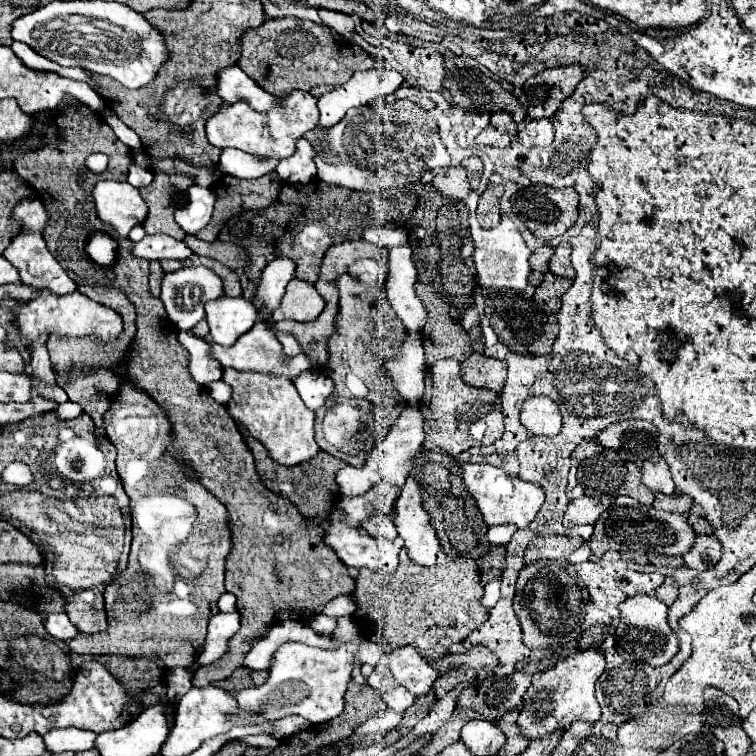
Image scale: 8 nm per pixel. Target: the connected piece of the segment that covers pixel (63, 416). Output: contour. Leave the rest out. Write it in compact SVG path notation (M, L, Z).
M67 400L65 404L59 404L59 406L53 410L53 414L55 414L57 420L73 420L73 418L77 418L81 412L83 412L81 406L75 404L75 402L71 402L71 400Z

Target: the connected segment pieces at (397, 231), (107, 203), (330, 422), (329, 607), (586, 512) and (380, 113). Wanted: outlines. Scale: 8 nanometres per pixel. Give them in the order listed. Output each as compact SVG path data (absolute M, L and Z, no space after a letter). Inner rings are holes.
M371 226L365 230L363 240L377 246L403 246L407 242L407 230L403 226Z
M103 180L93 188L95 210L101 222L111 224L123 238L135 224L141 224L147 216L147 204L139 196L139 190L129 182Z
M341 274L335 284L339 288L337 326L335 334L331 334L327 340L329 358L323 366L323 374L333 380L335 389L324 406L317 410L315 438L325 452L359 468L365 464L365 458L369 450L375 446L375 442L385 438L393 422L399 418L401 410L407 406L407 402L401 400L401 396L391 386L387 372L383 368L383 360L389 360L389 356L393 358L393 354L397 352L395 344L405 338L405 326L389 306L387 296L385 306L381 306L379 302L375 306L375 314L371 316L369 294L361 286L357 286L357 282L353 282L347 274ZM367 400L375 406L375 412Z
M339 596L331 602L327 602L325 610L323 610L325 616L353 616L353 612L355 612L355 604L353 604L351 596Z
M581 496L581 498L571 500L569 506L567 506L567 512L563 516L563 526L565 528L573 528L573 526L579 526L579 524L595 524L599 520L601 512L611 504L609 500L613 500L613 498L607 498L607 502L601 502L601 500L603 498L591 498L591 496Z
M385 98L385 100L369 102L361 108L351 108L345 114L345 118L339 124L335 124L333 128L323 130L323 134L311 130L307 136L311 138L311 142L317 150L315 164L317 164L319 180L329 186L339 186L339 188L347 188L347 190L363 190L363 192L397 190L397 188L405 188L413 182L419 182L423 178L423 174L433 168L443 168L445 164L451 164L449 152L445 150L443 140L441 140L441 126L435 122L435 118L431 116L429 110L423 110L421 106L417 106L411 100ZM319 144L325 144L325 152L331 152L335 156L319 158Z

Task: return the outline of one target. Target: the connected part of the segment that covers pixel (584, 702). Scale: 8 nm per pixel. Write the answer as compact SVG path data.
M589 648L585 652L577 652L561 662L557 662L547 672L535 674L533 684L525 692L523 708L517 718L517 730L519 734L535 742L537 738L545 738L557 730L569 728L577 720L585 722L597 722L601 716L601 708L595 700L595 682L605 670L605 658L599 654L597 648Z

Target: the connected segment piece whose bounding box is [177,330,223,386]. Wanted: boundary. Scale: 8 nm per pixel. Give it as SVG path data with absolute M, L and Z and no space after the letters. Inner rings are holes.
M177 332L177 340L189 352L189 372L193 380L207 386L215 380L221 380L223 366L211 356L211 344L205 338L195 336L193 332Z

